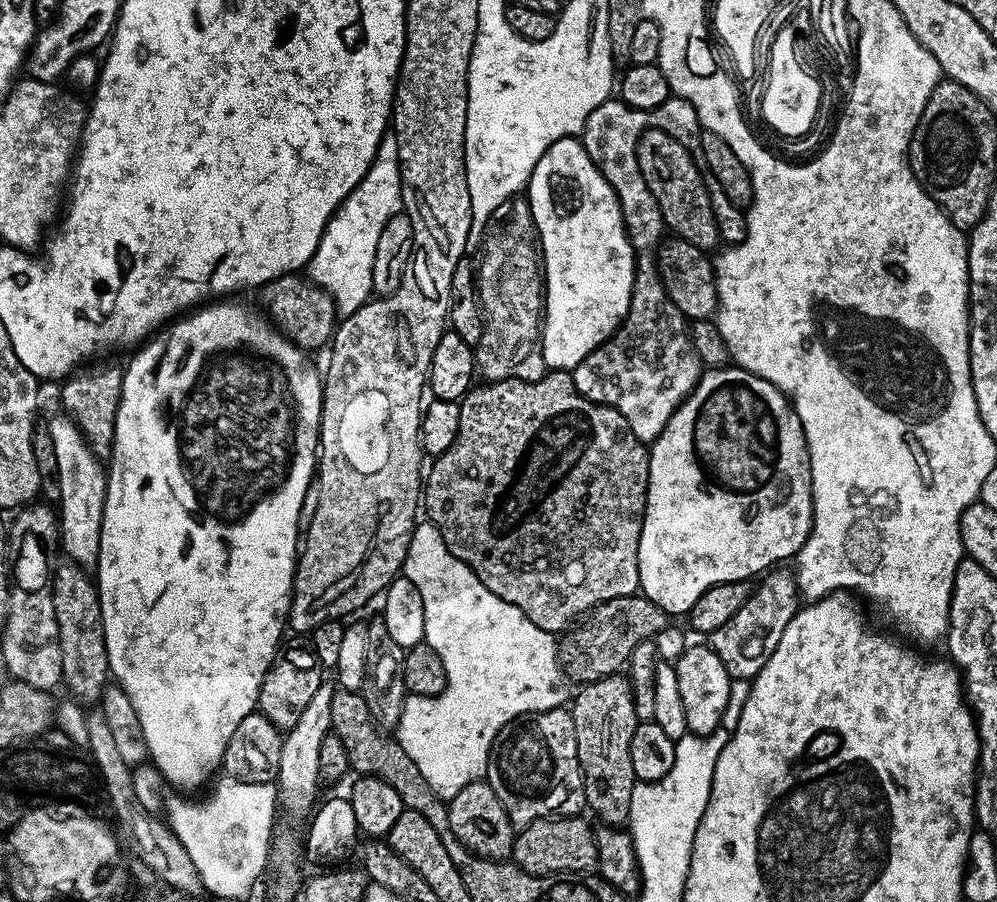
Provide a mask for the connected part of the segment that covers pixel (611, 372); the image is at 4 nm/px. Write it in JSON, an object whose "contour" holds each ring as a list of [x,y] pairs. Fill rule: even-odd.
{"contour":[[[609,98],[606,102],[602,102],[602,106],[590,110],[590,118],[586,118],[582,143],[586,154],[590,154],[590,162],[598,166],[602,178],[610,182],[618,198],[618,206],[622,210],[624,219],[624,229],[628,235],[628,241],[632,243],[632,252],[636,256],[636,273],[628,313],[625,314],[618,331],[604,344],[598,345],[577,368],[571,369],[570,375],[578,394],[582,394],[587,400],[593,400],[596,404],[605,404],[618,410],[618,414],[626,418],[630,430],[634,430],[636,437],[645,442],[651,442],[662,434],[666,422],[670,422],[670,418],[676,413],[676,407],[694,390],[702,375],[702,365],[692,345],[689,321],[682,314],[682,310],[678,310],[678,306],[674,306],[674,302],[668,297],[660,271],[656,268],[656,257],[666,236],[666,225],[658,210],[658,202],[654,202],[654,194],[650,194],[650,186],[646,186],[646,178],[642,178],[642,170],[638,170],[636,153],[638,138],[647,128],[660,128],[678,142],[682,142],[686,150],[694,154],[700,151],[702,131],[700,119],[694,106],[679,98],[670,98],[661,108],[655,108],[653,112],[631,108],[619,98]]]}

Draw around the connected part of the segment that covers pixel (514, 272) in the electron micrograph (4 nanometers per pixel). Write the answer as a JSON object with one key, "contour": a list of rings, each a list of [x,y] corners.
{"contour":[[[523,195],[512,197],[511,200],[502,202],[498,210],[488,220],[488,225],[484,228],[484,238],[480,242],[479,252],[480,264],[478,260],[478,291],[480,293],[480,310],[484,314],[484,329],[482,338],[474,345],[474,355],[476,358],[476,372],[484,375],[483,379],[488,382],[497,380],[540,380],[546,374],[544,362],[544,341],[542,339],[542,317],[544,314],[544,282],[542,279],[542,253],[538,243],[538,233],[536,223],[532,217],[532,211],[527,199]]]}

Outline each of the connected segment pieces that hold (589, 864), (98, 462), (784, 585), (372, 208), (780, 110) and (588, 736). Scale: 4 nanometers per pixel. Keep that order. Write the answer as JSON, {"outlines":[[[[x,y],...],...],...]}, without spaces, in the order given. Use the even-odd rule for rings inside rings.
{"outlines":[[[[553,815],[551,818],[535,820],[523,825],[515,833],[512,842],[511,863],[517,864],[532,876],[553,874],[584,874],[598,864],[598,846],[594,828],[584,821],[583,815]]],[[[59,414],[47,421],[50,438],[54,438],[54,455],[58,457],[58,482],[60,498],[58,501],[58,523],[60,525],[60,543],[69,561],[81,566],[95,565],[98,558],[98,542],[102,538],[102,510],[104,509],[104,491],[108,485],[106,468],[101,457],[95,456],[88,447],[88,440],[71,416]]],[[[776,566],[763,573],[758,583],[753,587],[752,593],[746,598],[742,610],[726,622],[726,626],[718,626],[718,630],[710,633],[710,647],[716,651],[718,658],[722,658],[722,666],[726,666],[733,681],[751,681],[766,666],[770,654],[782,642],[782,633],[786,626],[790,626],[790,618],[800,611],[802,597],[800,588],[796,585],[795,575],[787,572],[787,567]]],[[[385,134],[376,148],[376,159],[370,170],[354,186],[354,190],[340,203],[330,218],[318,250],[312,255],[306,269],[307,279],[326,290],[336,304],[341,317],[354,314],[373,295],[372,271],[374,270],[374,250],[378,250],[378,237],[390,218],[401,211],[400,199],[400,159],[395,135]]],[[[778,30],[778,34],[774,38],[770,49],[770,61],[772,65],[768,68],[768,85],[764,88],[764,97],[760,100],[760,112],[764,115],[764,120],[777,132],[780,136],[792,140],[792,144],[796,148],[800,148],[803,144],[808,144],[812,140],[812,131],[817,127],[814,123],[814,110],[818,114],[818,86],[812,78],[808,78],[802,68],[798,66],[794,52],[792,52],[792,30]]],[[[624,674],[603,676],[601,680],[594,680],[583,685],[580,693],[573,695],[570,700],[570,711],[574,730],[576,731],[576,745],[578,746],[578,762],[580,773],[584,779],[584,803],[587,811],[593,812],[604,826],[627,825],[630,814],[630,794],[638,782],[634,774],[634,766],[630,766],[630,738],[634,738],[634,730],[638,723],[634,710],[632,685]]]]}

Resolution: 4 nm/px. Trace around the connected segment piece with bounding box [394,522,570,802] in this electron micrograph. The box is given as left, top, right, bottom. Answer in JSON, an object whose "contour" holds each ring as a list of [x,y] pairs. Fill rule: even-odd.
{"contour":[[[420,522],[412,529],[402,574],[410,578],[410,582],[418,586],[418,594],[422,594],[422,610],[426,614],[423,643],[429,644],[438,658],[442,658],[442,666],[446,666],[446,686],[440,696],[405,695],[394,736],[400,741],[402,750],[414,758],[422,778],[430,782],[430,790],[447,802],[458,794],[458,790],[470,786],[470,782],[487,777],[488,755],[502,726],[530,712],[545,712],[567,705],[570,691],[560,684],[562,665],[558,659],[557,637],[534,626],[518,606],[504,602],[498,594],[490,594],[474,570],[450,554],[435,524]]]}

